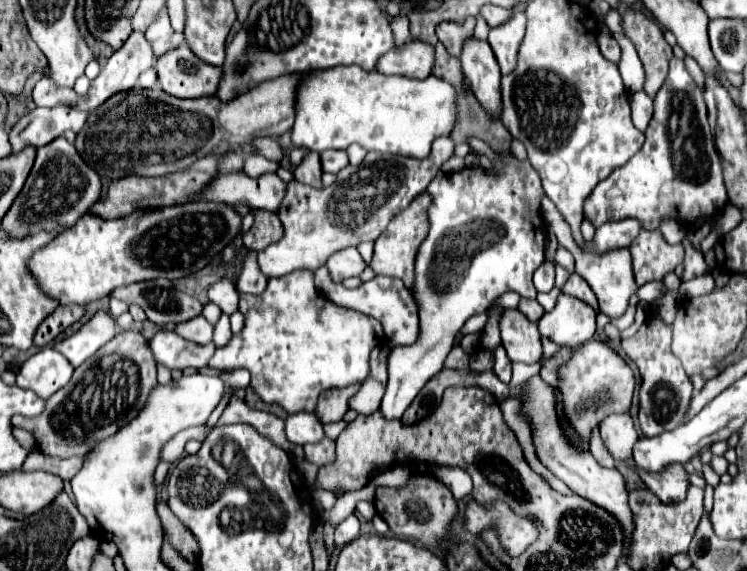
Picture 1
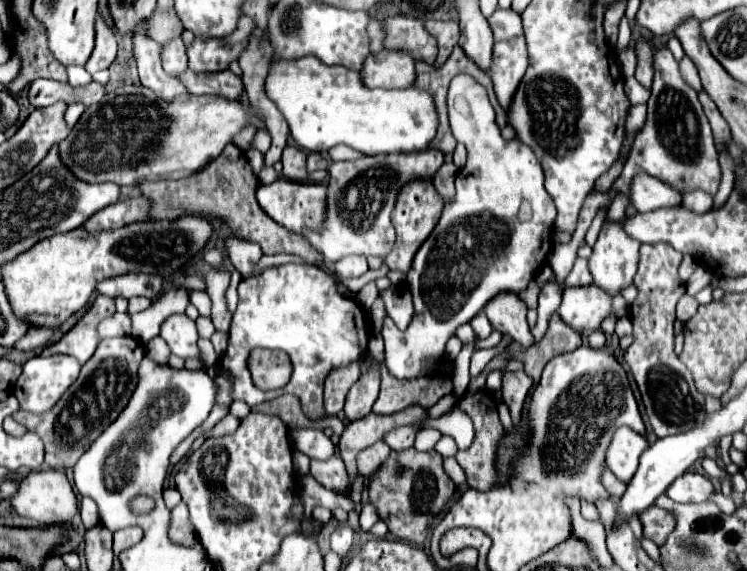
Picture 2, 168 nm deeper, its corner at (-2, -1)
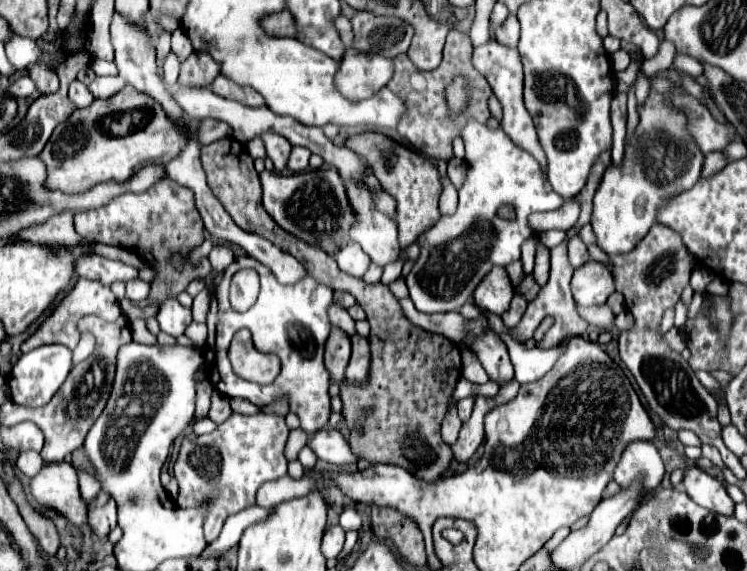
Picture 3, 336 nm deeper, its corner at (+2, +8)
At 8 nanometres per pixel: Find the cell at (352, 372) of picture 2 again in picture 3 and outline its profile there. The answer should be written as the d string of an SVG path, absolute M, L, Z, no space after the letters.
M332 328L324 356L324 366L330 372L330 384L342 384L342 380L346 378L348 362L350 362L350 338L340 328Z

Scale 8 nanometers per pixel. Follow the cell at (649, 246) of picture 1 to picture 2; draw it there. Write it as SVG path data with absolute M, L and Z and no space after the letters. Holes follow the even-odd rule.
M666 243L640 247L640 265L634 275L638 297L630 305L634 341L624 351L624 361L628 363L638 383L642 403L646 407L646 415L658 437L684 433L694 425L702 425L702 421L706 419L704 395L702 395L702 415L700 415L700 393L694 385L694 379L690 377L690 371L674 353L674 329L672 329L676 319L674 309L678 299L686 293L686 287L678 277L680 261L682 261L682 253L678 253ZM692 417L694 417L694 425L692 425Z

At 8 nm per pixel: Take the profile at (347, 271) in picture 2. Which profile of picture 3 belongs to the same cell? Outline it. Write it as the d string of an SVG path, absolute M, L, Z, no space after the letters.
M348 244L346 248L342 248L336 254L336 262L342 272L362 278L362 274L366 272L366 268L370 264L370 258L366 256L366 252L362 252L362 248L358 244Z

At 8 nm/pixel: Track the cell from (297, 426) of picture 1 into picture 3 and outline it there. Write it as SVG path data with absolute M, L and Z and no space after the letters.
M322 428L316 434L312 434L308 438L308 446L312 448L312 452L320 458L326 460L330 464L348 464L348 462L356 462L358 458L350 452L350 446L346 444L344 436L334 430L334 428Z

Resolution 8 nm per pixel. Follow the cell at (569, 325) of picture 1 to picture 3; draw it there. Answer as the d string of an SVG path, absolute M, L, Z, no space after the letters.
M590 262L574 270L572 296L578 306L606 304L612 292L614 292L614 278L612 278L612 272L604 264Z

